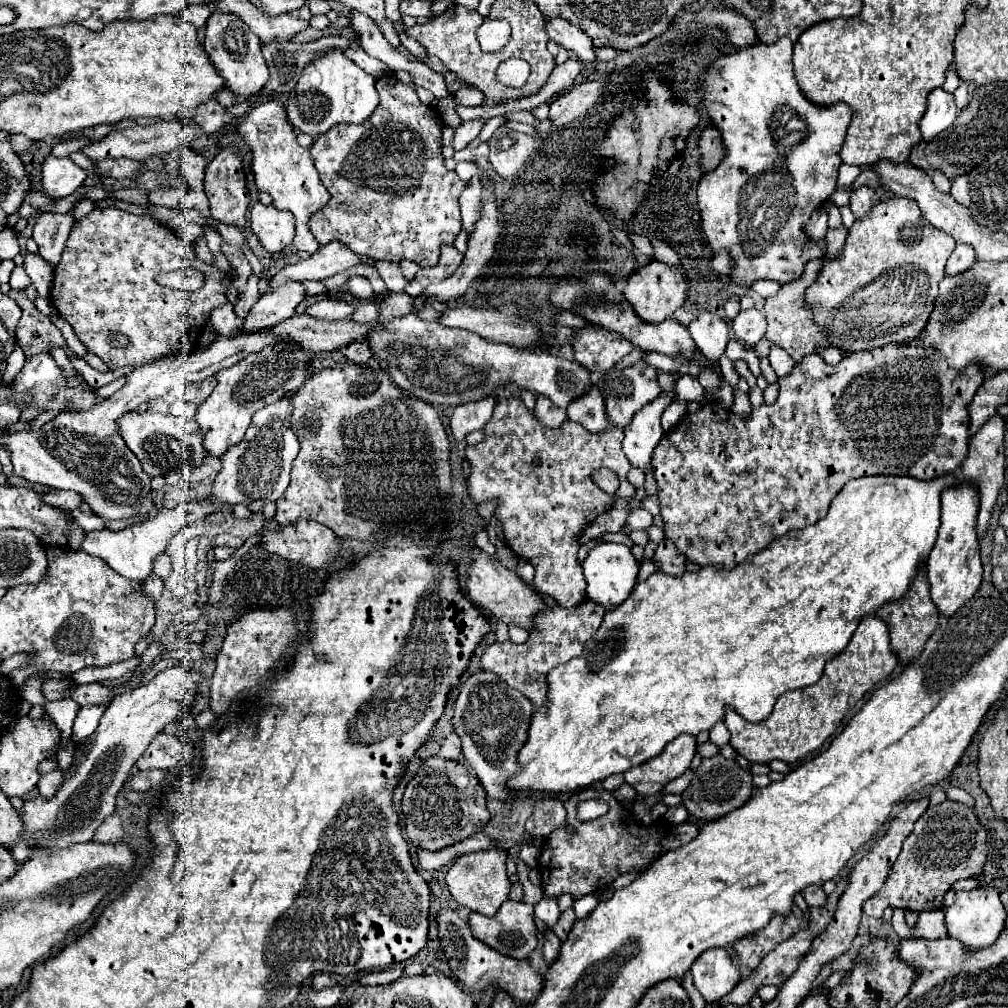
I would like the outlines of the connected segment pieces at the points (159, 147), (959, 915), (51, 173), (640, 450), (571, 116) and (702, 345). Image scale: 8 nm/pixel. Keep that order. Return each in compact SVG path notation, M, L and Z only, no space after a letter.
M170 119L170 121L162 121L162 123L154 123L154 125L138 125L138 127L130 127L130 129L124 129L124 131L112 131L108 133L106 137L102 137L100 141L94 141L90 145L86 145L82 149L82 153L88 157L88 159L94 159L94 161L100 161L100 159L118 159L118 157L126 157L126 159L136 159L136 161L144 161L146 157L150 155L162 155L162 153L168 153L172 149L176 149L178 145L182 145L184 141L194 141L202 135L202 129L192 123L190 125L182 125L178 123L176 119Z
M988 885L970 891L956 891L956 901L944 911L944 915L950 937L962 941L966 947L972 949L984 949L992 945L998 939L1000 931L1004 929L1004 919L1006 919L1006 911L1000 901L1000 891Z
M46 157L42 165L42 185L52 199L68 197L84 185L86 171L68 157Z
M674 389L662 391L654 401L642 407L634 415L630 425L624 429L624 453L634 467L638 469L650 467L652 453L664 435L660 427L660 417L674 399L676 399Z
M588 81L582 85L576 85L572 89L568 89L566 93L558 95L552 103L550 103L550 123L554 127L560 125L568 125L572 121L576 121L582 113L586 113L600 97L600 89L604 87L604 81Z
M714 311L700 313L698 319L688 325L688 331L696 341L700 353L708 361L720 361L730 341L728 323L720 317L720 313L714 313Z

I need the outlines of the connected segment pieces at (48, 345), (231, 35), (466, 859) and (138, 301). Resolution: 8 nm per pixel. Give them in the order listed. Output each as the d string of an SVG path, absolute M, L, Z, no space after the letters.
M10 289L8 297L14 299L22 309L22 319L16 327L16 343L22 347L26 359L38 353L50 353L52 347L66 347L66 339L60 329L50 321L48 315L36 309L34 301L30 301L24 291Z
M214 11L206 23L204 51L208 53L220 77L224 79L226 89L238 95L234 103L242 103L254 95L260 95L270 75L268 75L268 67L260 51L260 39L246 27L246 23L242 23L240 19L234 19L234 15L218 15Z
M490 847L490 849L482 849L482 851L474 851L474 853L466 853L458 859L454 859L454 863L450 865L448 873L446 873L446 885L452 893L452 897L468 907L470 911L494 917L500 909L500 905L508 899L510 895L510 879L506 875L506 851L498 849L498 847Z
M118 207L94 209L72 227L62 253L62 261L54 269L50 301L58 309L60 317L72 325L86 349L98 355L110 369L128 365L140 367L146 363L154 363L158 357L176 355L180 351L194 353L198 347L200 331L210 319L212 309L226 303L222 273L218 271L218 267L204 267L206 283L192 293L184 293L156 281L160 273L190 267L190 261L194 265L200 265L194 255L192 243L184 243L176 237L172 229L162 227L154 219L136 217Z

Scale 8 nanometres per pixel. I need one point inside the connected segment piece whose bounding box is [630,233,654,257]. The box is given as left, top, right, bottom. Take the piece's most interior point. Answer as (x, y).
(642, 244)

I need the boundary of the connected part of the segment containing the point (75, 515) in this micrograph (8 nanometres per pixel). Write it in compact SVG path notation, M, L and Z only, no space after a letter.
M74 509L74 511L68 511L68 513L76 521L76 525L82 527L84 531L104 529L104 519L98 519L94 513L84 513L82 509Z

